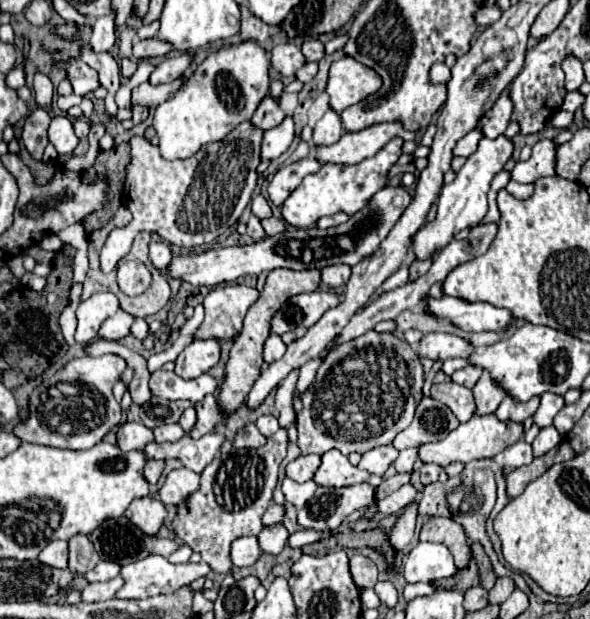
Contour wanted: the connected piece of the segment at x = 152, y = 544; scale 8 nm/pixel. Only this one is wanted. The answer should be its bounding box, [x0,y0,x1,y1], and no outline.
[88,516,180,564]

